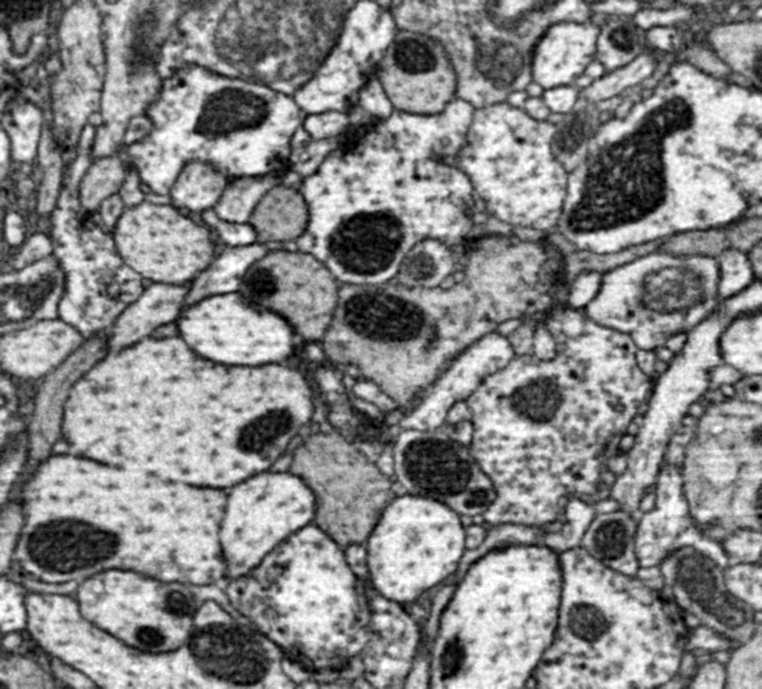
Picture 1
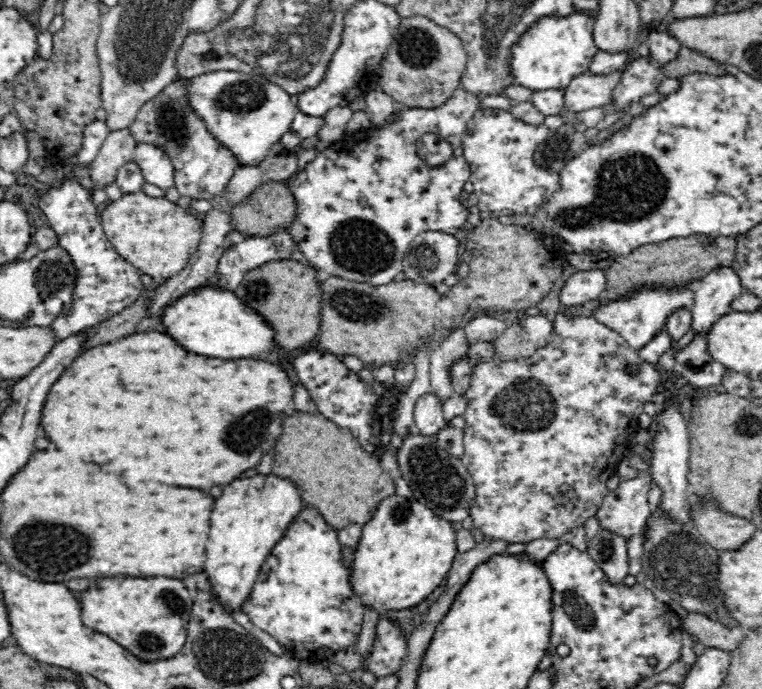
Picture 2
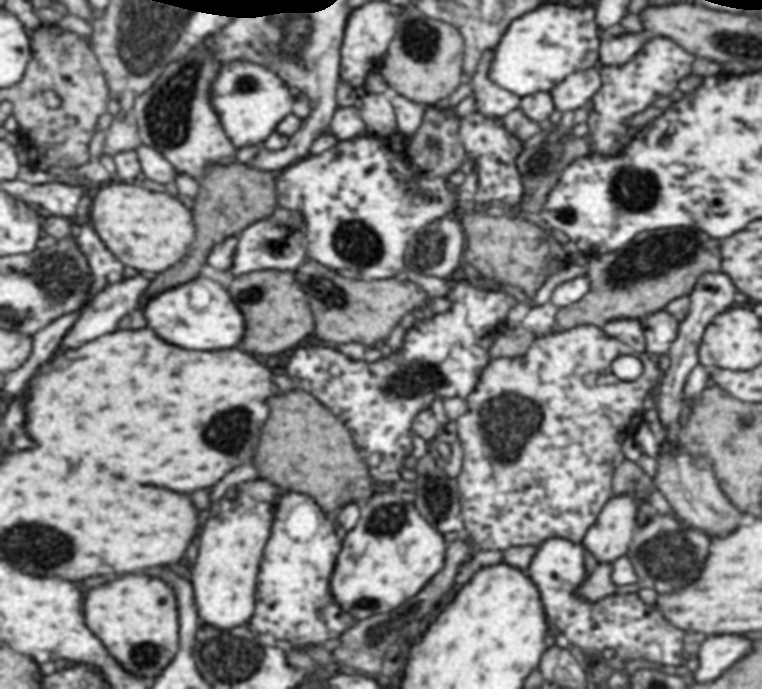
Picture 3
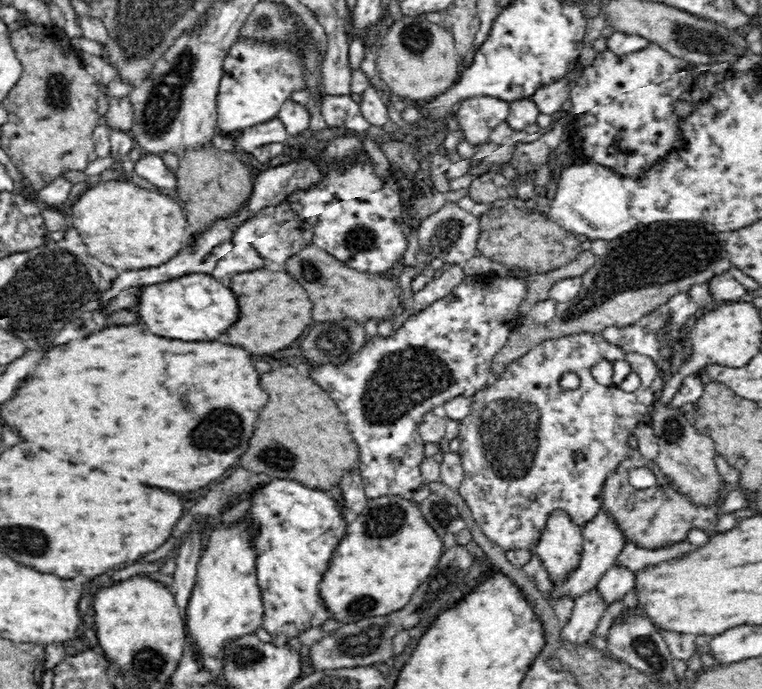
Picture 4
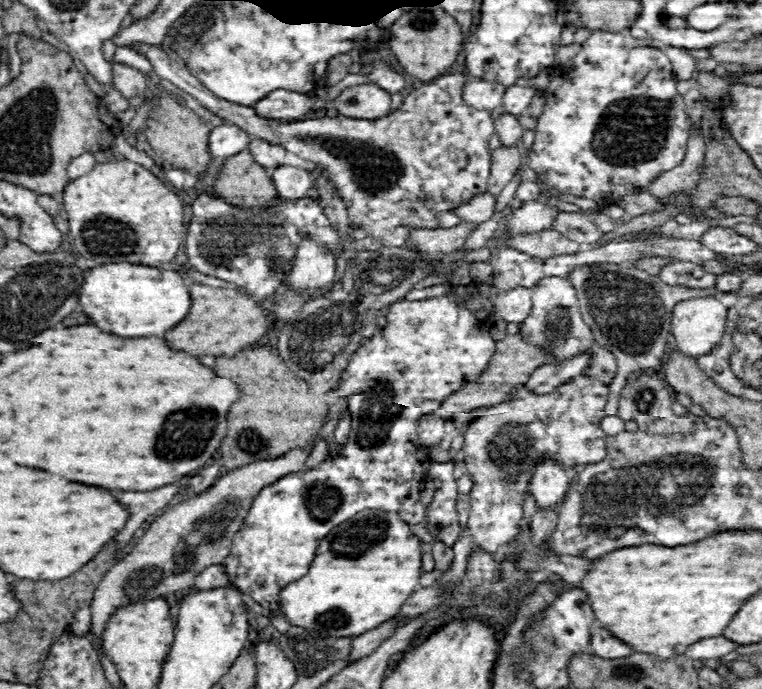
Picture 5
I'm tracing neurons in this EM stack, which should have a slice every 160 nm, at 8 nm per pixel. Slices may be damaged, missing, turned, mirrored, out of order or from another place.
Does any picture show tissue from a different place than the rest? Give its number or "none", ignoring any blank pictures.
none

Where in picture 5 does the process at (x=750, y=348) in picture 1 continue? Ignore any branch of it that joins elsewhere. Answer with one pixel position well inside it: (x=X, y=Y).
(x=698, y=324)

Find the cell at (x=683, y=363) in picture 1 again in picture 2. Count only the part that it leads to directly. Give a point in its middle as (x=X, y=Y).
(x=626, y=511)

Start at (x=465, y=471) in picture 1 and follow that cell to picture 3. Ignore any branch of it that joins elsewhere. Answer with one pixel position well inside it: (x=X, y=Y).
(x=438, y=496)

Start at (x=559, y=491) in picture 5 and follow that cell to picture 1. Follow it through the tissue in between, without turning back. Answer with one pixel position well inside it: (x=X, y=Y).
(x=617, y=642)

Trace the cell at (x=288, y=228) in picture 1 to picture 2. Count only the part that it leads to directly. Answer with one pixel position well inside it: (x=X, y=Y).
(x=271, y=208)

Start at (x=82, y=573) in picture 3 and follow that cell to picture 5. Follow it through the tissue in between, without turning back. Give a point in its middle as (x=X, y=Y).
(x=35, y=525)

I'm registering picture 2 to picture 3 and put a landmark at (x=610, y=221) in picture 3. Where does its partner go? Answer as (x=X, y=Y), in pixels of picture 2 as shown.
(x=610, y=221)

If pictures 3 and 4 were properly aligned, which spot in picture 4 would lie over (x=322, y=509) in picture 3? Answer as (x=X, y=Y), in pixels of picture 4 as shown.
(x=330, y=506)

